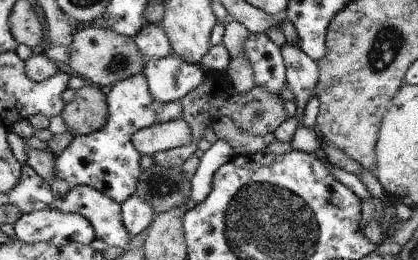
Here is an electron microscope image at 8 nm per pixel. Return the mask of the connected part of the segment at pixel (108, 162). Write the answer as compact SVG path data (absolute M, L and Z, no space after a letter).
M143 72L128 77L107 89L108 122L103 129L87 136L75 136L62 153L56 153L55 176L70 185L87 184L113 198L118 203L127 201L135 192L137 180L143 171L139 161L142 155L131 143L131 136L147 125L167 124L182 117L181 99L160 102L150 92Z

